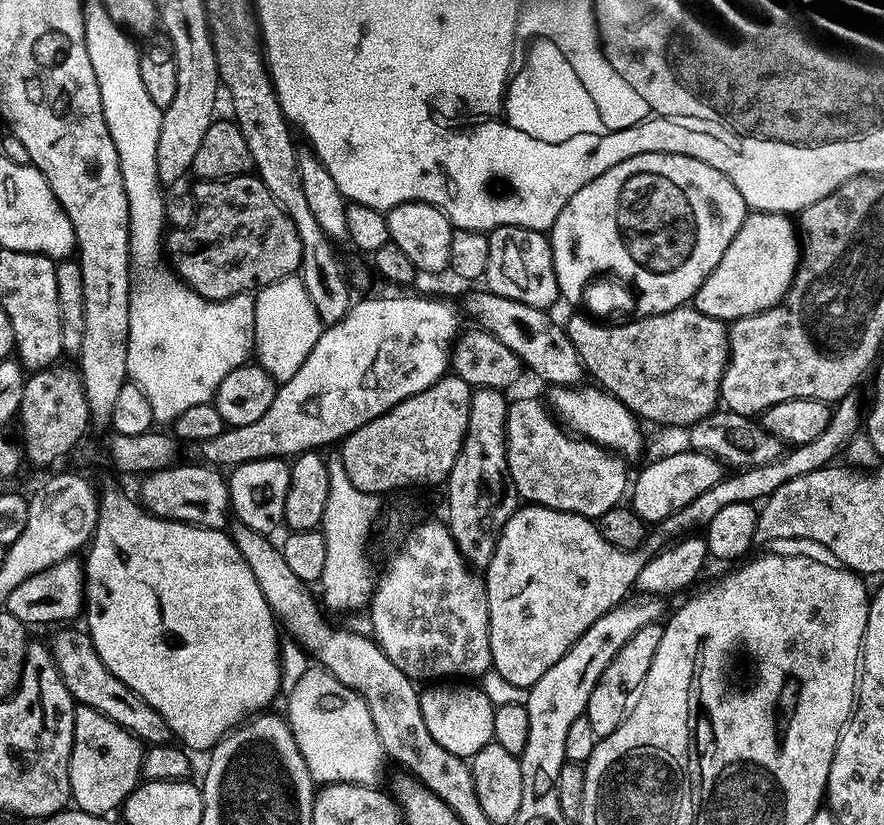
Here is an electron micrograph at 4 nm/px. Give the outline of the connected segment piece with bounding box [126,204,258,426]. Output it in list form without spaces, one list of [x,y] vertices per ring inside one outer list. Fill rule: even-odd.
[[[128,204],[128,262],[132,281],[126,354],[128,380],[146,394],[153,421],[160,426],[171,425],[178,414],[190,410],[190,406],[209,403],[215,397],[222,378],[249,363],[256,343],[254,310],[258,307],[255,295],[247,292],[225,300],[207,300],[178,278],[177,273],[175,276],[167,272],[165,260],[166,220],[136,220],[136,204]]]

